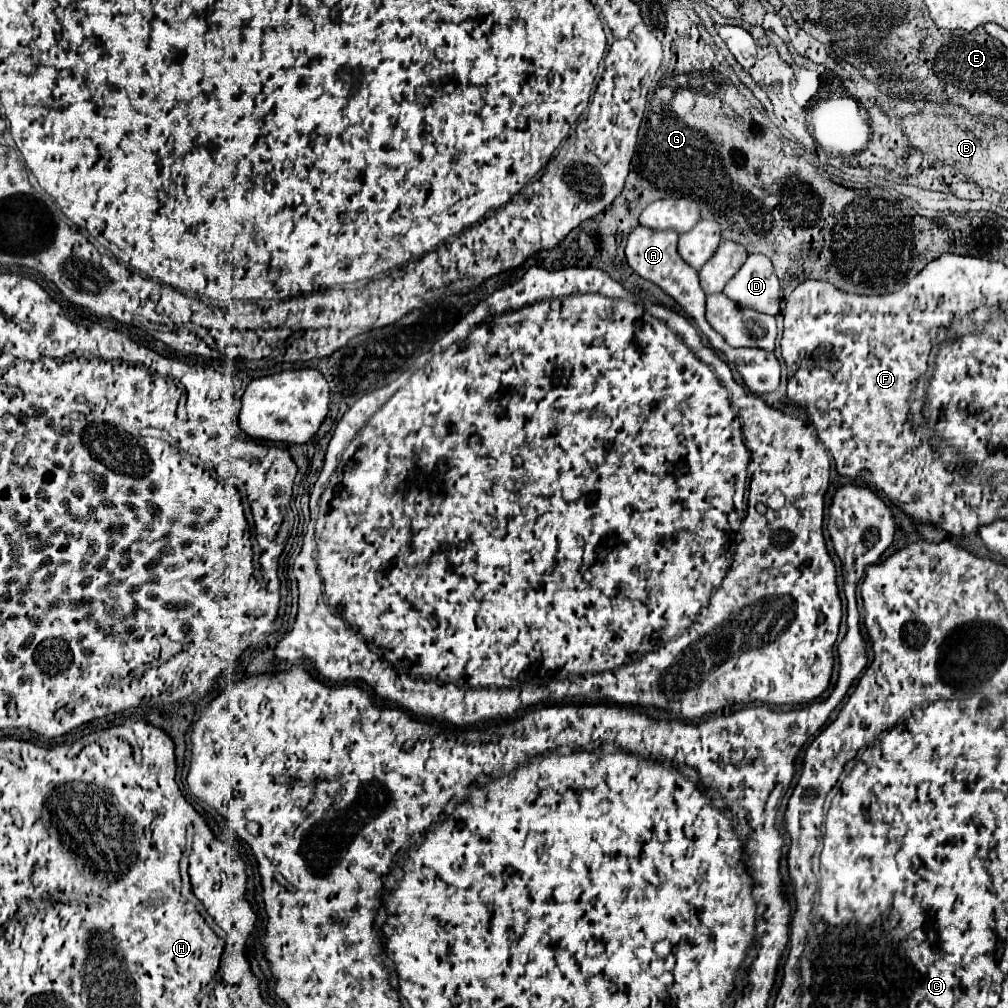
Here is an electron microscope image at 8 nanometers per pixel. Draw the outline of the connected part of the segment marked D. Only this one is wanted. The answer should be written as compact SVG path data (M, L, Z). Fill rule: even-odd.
M750 254L744 266L726 284L724 294L744 308L776 316L780 312L780 284L770 258Z

